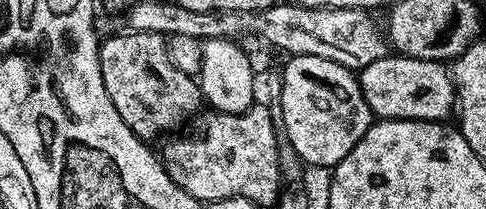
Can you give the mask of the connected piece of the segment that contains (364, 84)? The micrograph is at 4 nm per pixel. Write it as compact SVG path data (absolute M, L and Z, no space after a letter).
M388 54L381 58L377 58L377 62L369 62L364 68L358 69L357 79L359 82L359 89L365 98L365 102L369 106L372 117L378 118L379 120L438 120L443 122L448 119L447 115L449 115L450 112L452 115L453 109L456 107L455 86L451 82L448 69L438 60L422 60L421 58L413 58L412 56Z

